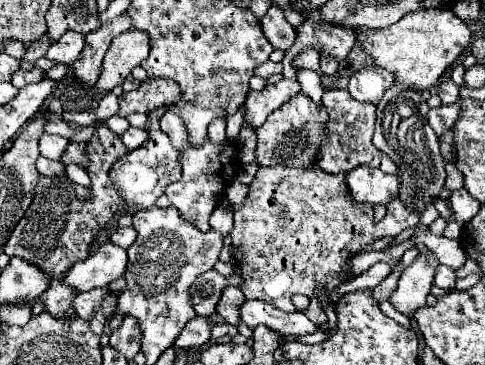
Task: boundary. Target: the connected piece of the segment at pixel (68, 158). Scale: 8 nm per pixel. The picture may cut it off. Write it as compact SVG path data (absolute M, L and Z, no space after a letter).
M69 142L63 156L61 156L63 164L77 164L81 168L85 168L85 162L89 162L89 158L85 158L85 142Z

